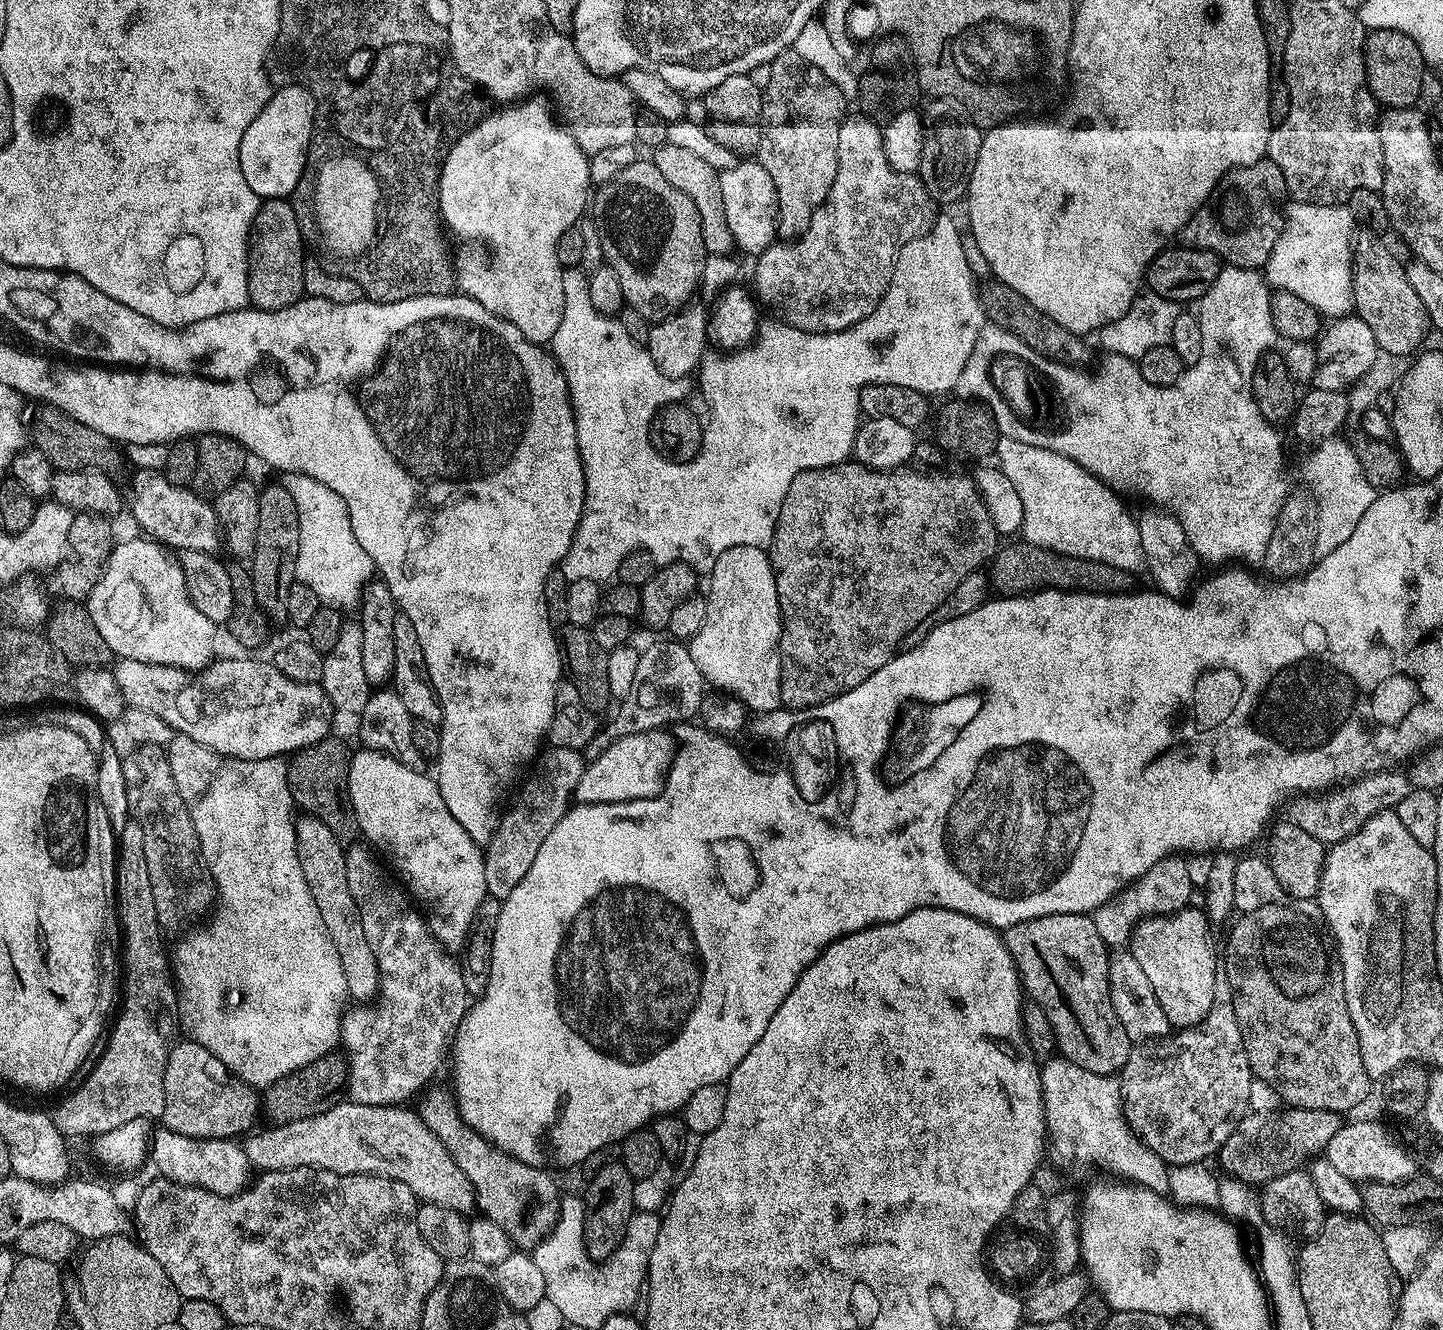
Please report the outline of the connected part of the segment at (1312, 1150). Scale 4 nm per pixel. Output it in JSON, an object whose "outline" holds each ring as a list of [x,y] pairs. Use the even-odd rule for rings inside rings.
{"outline":[[[1293,1107],[1283,1110],[1282,1113],[1278,1108],[1252,1110],[1244,1116],[1216,1155],[1216,1162],[1227,1177],[1249,1186],[1262,1186],[1280,1172],[1295,1171],[1306,1156],[1316,1156],[1327,1149],[1342,1123],[1341,1115],[1332,1111]]]}

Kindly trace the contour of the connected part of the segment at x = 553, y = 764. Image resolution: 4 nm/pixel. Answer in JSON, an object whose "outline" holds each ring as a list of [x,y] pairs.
{"outline":[[[549,747],[547,751],[539,757],[540,769],[529,778],[528,785],[521,790],[520,797],[516,800],[516,805],[501,815],[496,837],[484,852],[486,890],[491,899],[502,902],[510,898],[514,886],[518,886],[518,882],[526,878],[530,866],[534,866],[534,858],[542,847],[542,842],[546,842],[546,834],[550,834],[550,830],[558,826],[558,822],[568,813],[573,803],[575,787],[582,778],[586,760],[574,748]]]}

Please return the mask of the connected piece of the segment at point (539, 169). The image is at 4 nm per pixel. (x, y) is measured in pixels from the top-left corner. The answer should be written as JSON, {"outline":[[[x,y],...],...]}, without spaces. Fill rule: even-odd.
{"outline":[[[529,95],[527,98],[521,99],[515,106],[501,107],[504,108],[501,112],[489,111],[482,123],[474,126],[471,134],[466,134],[464,140],[459,140],[456,153],[448,160],[448,168],[442,173],[442,210],[448,216],[448,224],[455,226],[458,231],[464,233],[469,242],[472,242],[469,243],[466,250],[466,258],[458,261],[458,266],[461,268],[460,280],[464,280],[464,283],[459,286],[459,291],[472,300],[478,301],[482,306],[486,306],[486,310],[490,310],[490,314],[518,326],[518,330],[522,330],[522,334],[526,334],[526,338],[530,342],[548,346],[551,345],[554,334],[558,331],[558,322],[562,318],[564,309],[564,299],[562,298],[564,272],[558,262],[556,247],[562,234],[568,228],[577,227],[585,215],[590,204],[590,189],[593,187],[593,182],[588,169],[588,156],[578,146],[571,131],[563,123],[560,125],[556,121],[551,106],[540,96],[543,95]]]}

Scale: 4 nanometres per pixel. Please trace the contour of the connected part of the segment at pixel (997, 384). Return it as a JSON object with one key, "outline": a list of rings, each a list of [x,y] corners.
{"outline":[[[1231,266],[1221,267],[1218,278],[1202,294],[1194,308],[1197,322],[1201,324],[1202,350],[1198,362],[1194,362],[1184,373],[1181,374],[1179,382],[1171,384],[1169,388],[1150,386],[1142,378],[1137,361],[1128,359],[1127,356],[1105,355],[1104,365],[1100,368],[1097,376],[1091,376],[1088,370],[1081,370],[1076,366],[1059,364],[1056,360],[1048,360],[1042,354],[1030,350],[1026,342],[1022,342],[1014,334],[1002,330],[997,324],[989,323],[978,334],[978,342],[974,342],[974,350],[962,366],[962,374],[958,374],[958,382],[954,389],[955,395],[964,402],[979,402],[992,413],[992,421],[996,423],[996,430],[1001,436],[1009,436],[1018,442],[1030,442],[1030,446],[1042,446],[1042,450],[1054,450],[1082,466],[1088,472],[1093,472],[1099,480],[1113,482],[1120,475],[1137,476],[1140,484],[1153,496],[1153,501],[1159,502],[1167,511],[1175,516],[1176,521],[1186,530],[1186,538],[1190,546],[1196,551],[1201,561],[1208,560],[1212,566],[1220,566],[1225,562],[1248,562],[1259,565],[1266,554],[1266,546],[1270,542],[1270,534],[1276,525],[1276,519],[1280,513],[1280,505],[1284,503],[1285,493],[1280,492],[1280,463],[1284,456],[1280,453],[1280,436],[1275,427],[1269,424],[1267,418],[1260,413],[1256,405],[1256,399],[1252,396],[1252,376],[1256,372],[1256,365],[1260,363],[1262,354],[1273,351],[1272,348],[1278,344],[1278,337],[1272,325],[1270,314],[1270,302],[1272,292],[1270,285],[1259,271],[1251,268],[1233,268]]]}

